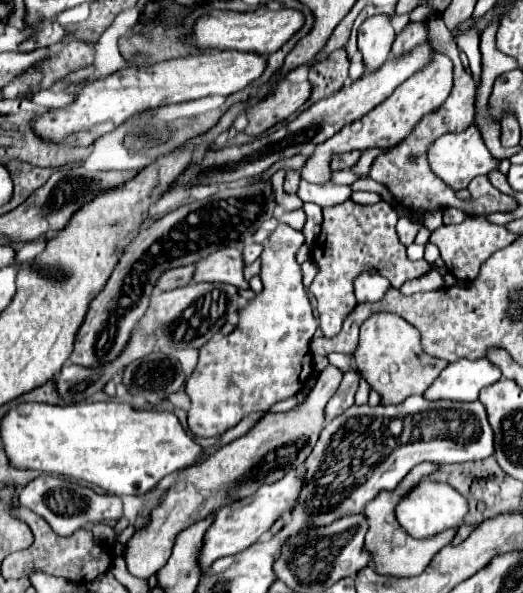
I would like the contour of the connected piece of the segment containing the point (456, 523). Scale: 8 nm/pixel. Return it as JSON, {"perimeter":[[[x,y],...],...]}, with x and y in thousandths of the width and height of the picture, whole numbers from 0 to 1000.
{"perimeter":[[[809,809],[782,830],[782,836],[774,836],[774,843],[767,843],[755,863],[759,863],[763,884],[790,907],[824,907],[828,901],[878,890],[893,870],[893,857],[897,857],[893,843],[881,833],[874,833],[874,826],[866,826],[859,816]]]}

